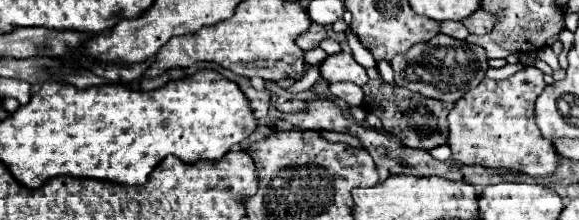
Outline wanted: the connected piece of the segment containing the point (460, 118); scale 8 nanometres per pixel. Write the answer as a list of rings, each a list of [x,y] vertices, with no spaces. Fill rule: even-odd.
[[[527,66],[499,82],[485,78],[477,88],[463,94],[463,98],[455,102],[453,110],[447,116],[447,120],[449,120],[447,144],[453,152],[453,160],[459,164],[479,164],[485,168],[513,170],[513,172],[523,172],[523,174],[539,176],[539,178],[553,174],[555,168],[559,166],[559,154],[555,152],[553,142],[545,140],[541,136],[537,122],[535,122],[535,98],[543,92],[543,88],[545,88],[543,72],[535,66]]]

